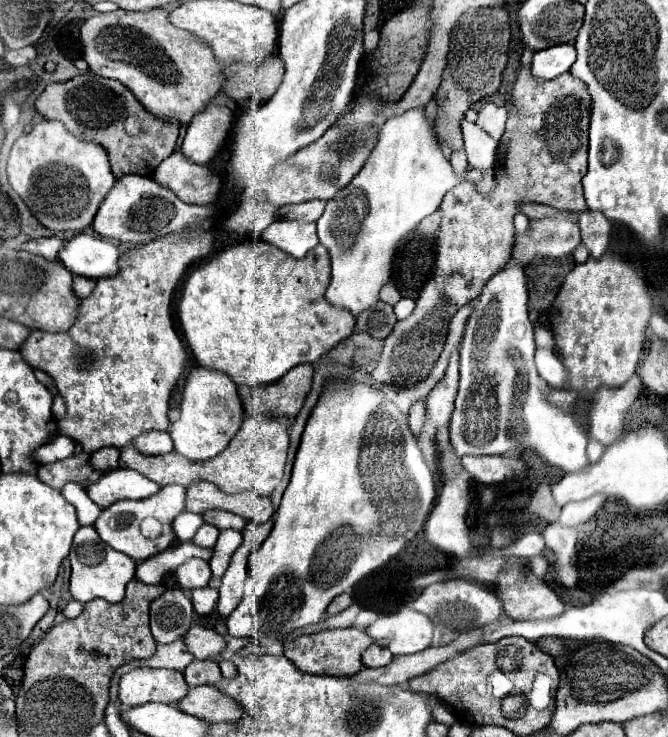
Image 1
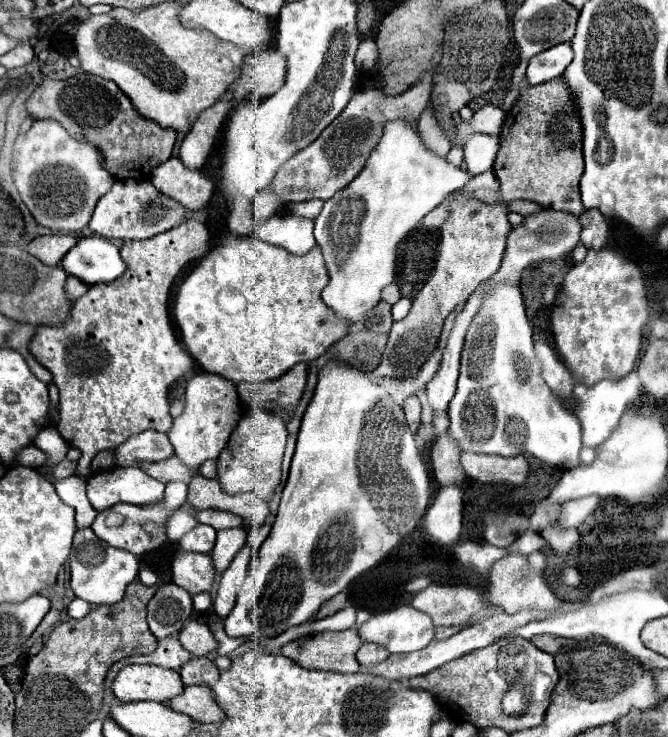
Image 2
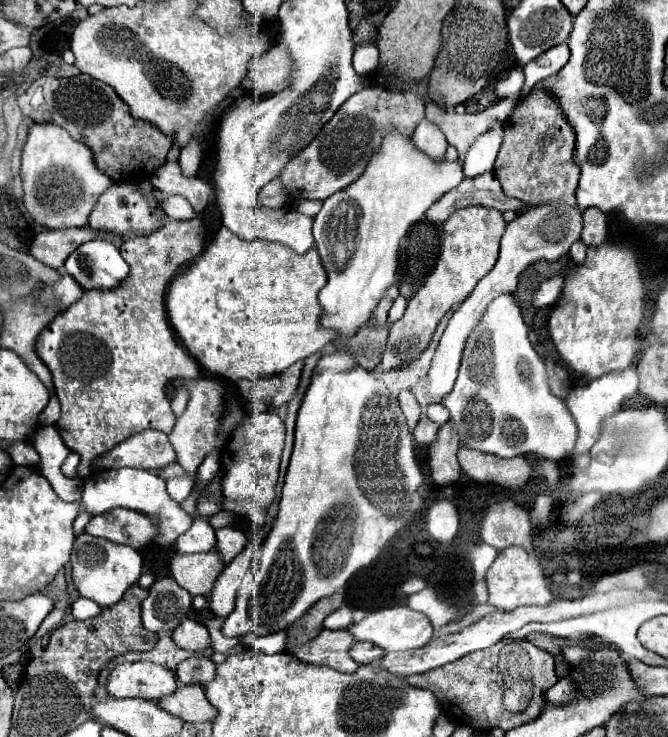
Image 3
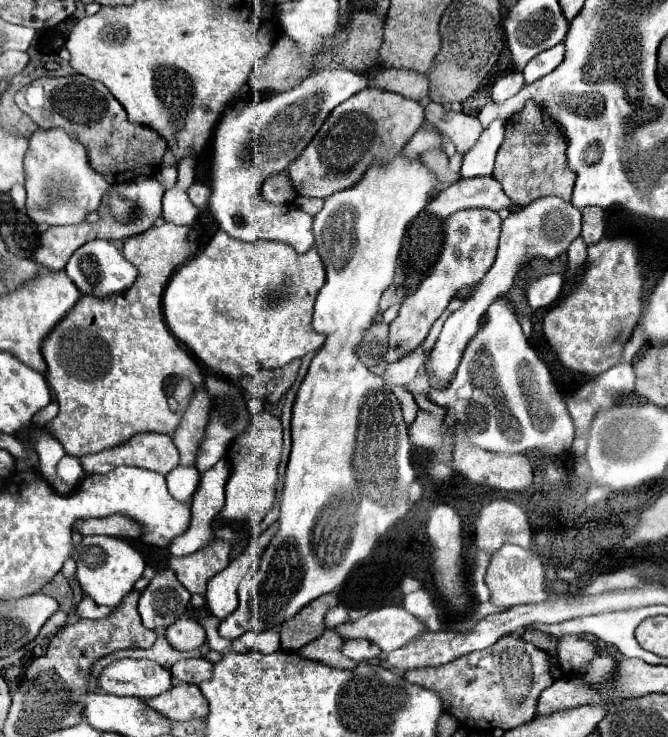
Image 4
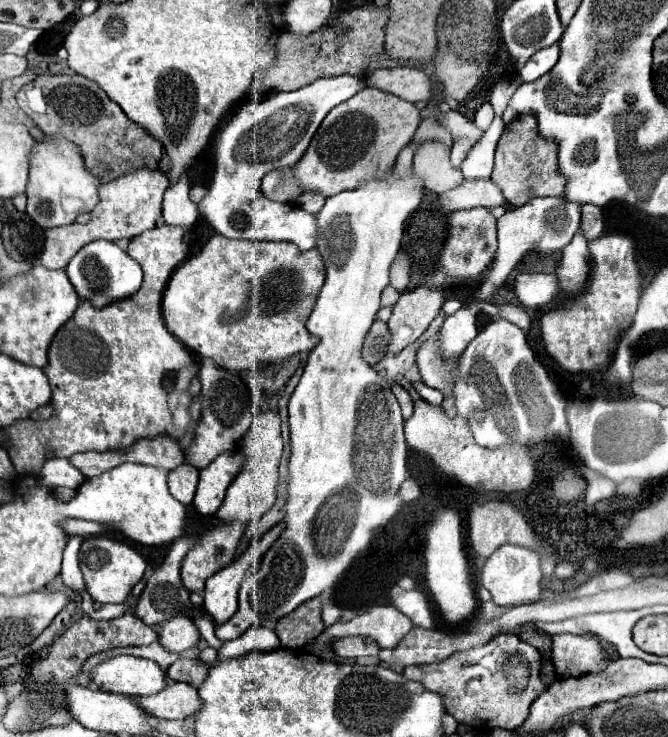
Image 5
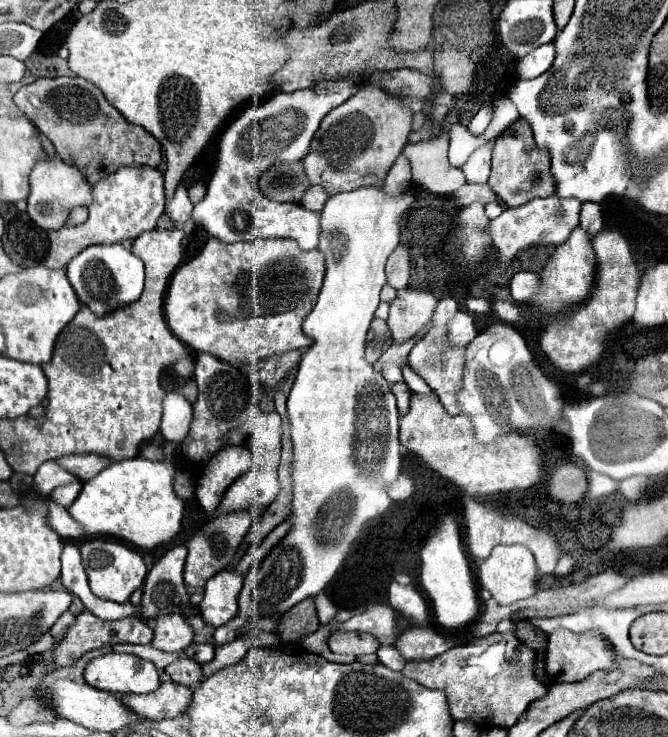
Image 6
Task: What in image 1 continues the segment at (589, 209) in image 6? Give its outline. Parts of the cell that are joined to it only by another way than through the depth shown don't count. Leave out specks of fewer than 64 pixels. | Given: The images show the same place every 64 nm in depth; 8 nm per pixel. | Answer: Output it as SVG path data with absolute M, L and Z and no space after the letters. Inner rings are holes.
M588 210L578 216L578 224L582 230L582 244L586 246L590 256L602 256L610 240L610 220L600 212Z

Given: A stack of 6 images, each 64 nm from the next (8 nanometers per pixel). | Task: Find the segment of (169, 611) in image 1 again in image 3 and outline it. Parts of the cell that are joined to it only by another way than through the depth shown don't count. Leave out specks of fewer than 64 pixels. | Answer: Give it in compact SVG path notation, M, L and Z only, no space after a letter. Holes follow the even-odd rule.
M172 576L158 578L150 590L146 600L142 602L142 622L146 630L160 632L176 628L190 608L192 596L180 588Z

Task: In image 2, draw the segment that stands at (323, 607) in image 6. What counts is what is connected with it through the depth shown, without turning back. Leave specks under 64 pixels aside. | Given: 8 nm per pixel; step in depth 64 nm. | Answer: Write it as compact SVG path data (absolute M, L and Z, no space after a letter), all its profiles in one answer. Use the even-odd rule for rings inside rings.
M348 606L328 618L316 620L312 624L312 632L322 632L322 630L346 630L346 628L354 628L356 626L356 608Z

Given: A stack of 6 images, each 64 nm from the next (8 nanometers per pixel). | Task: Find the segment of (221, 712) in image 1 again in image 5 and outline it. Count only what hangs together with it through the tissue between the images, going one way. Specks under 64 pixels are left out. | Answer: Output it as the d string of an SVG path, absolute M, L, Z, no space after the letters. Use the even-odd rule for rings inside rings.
M168 682L164 690L152 696L134 698L138 706L154 718L184 720L200 708L200 698L196 688L182 682Z

